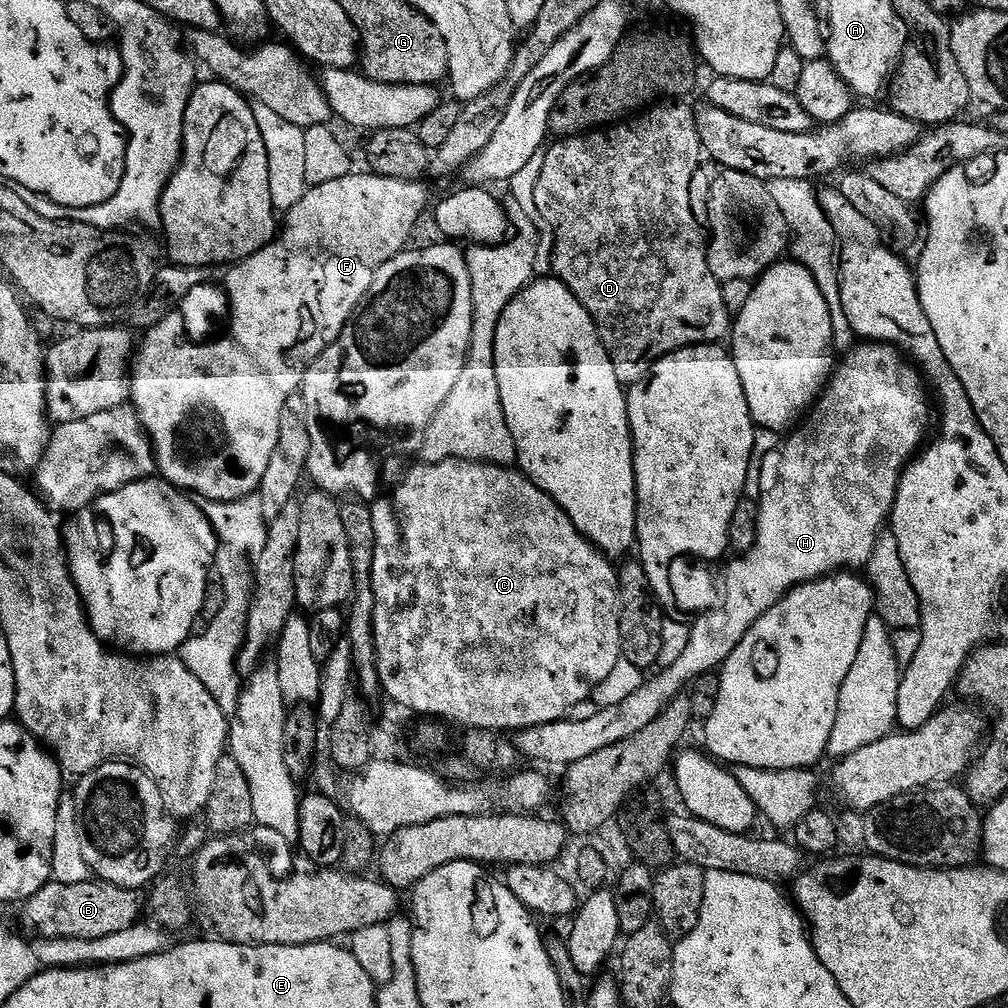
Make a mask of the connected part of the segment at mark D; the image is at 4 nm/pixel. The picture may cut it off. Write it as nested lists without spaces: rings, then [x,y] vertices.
[[[657,102],[615,126],[605,126],[579,136],[557,139],[556,145],[544,152],[542,174],[538,174],[538,186],[530,192],[533,204],[531,207],[540,211],[539,219],[544,219],[552,227],[552,236],[556,239],[556,249],[552,252],[555,279],[561,280],[590,314],[600,335],[600,341],[610,354],[610,362],[614,362],[614,374],[618,374],[618,382],[622,386],[638,383],[654,366],[654,362],[658,362],[663,356],[683,348],[693,348],[695,344],[715,344],[723,341],[723,336],[727,332],[729,335],[734,328],[734,316],[728,307],[723,283],[717,280],[710,270],[709,241],[704,240],[704,232],[700,229],[701,221],[694,214],[694,210],[690,210],[690,178],[694,178],[694,174],[702,166],[702,149],[693,105],[684,103],[688,102]]]

